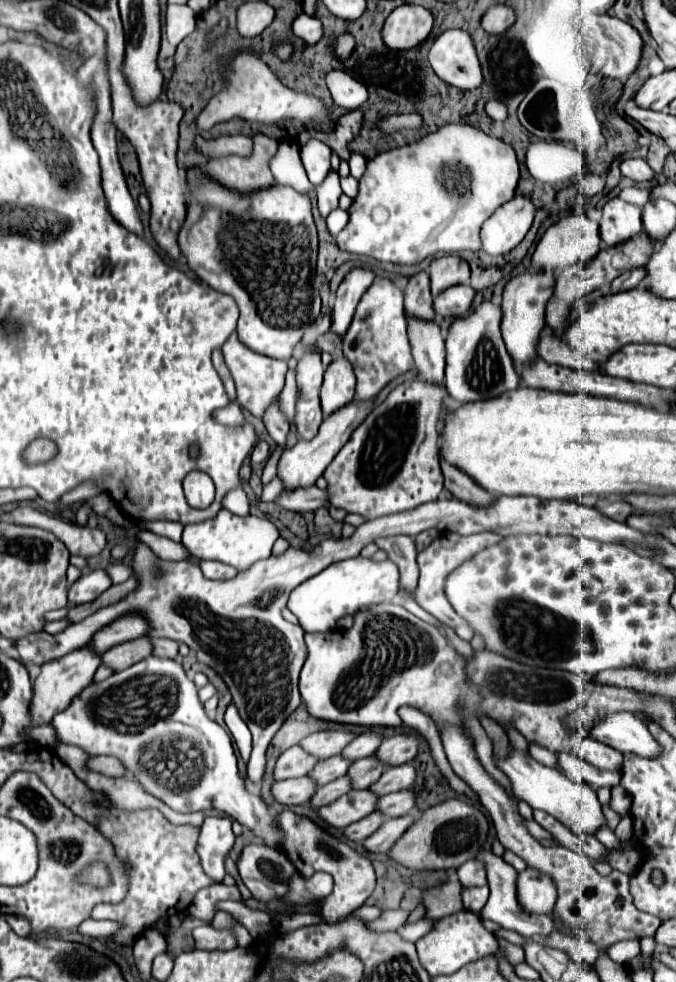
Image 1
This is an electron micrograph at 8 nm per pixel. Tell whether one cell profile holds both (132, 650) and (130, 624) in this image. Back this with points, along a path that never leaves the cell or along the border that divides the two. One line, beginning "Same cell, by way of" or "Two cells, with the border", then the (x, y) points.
Two cells, with the border (101, 655), (115, 645), (133, 641), (133, 639), (147, 635)

